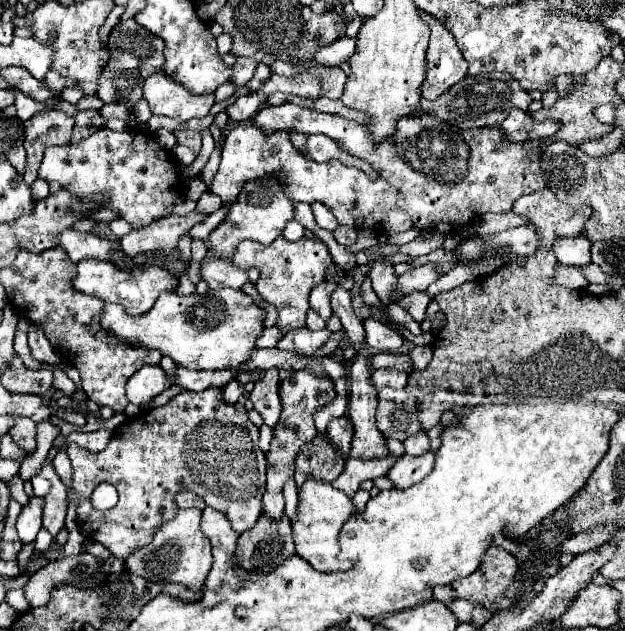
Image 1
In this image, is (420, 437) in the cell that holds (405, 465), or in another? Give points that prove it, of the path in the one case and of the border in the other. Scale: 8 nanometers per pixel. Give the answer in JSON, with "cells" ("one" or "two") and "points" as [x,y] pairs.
{"cells":"two","points":[[405,453],[409,454],[410,456],[421,456],[422,454],[425,454],[426,452],[428,452],[428,450],[431,449]]}

